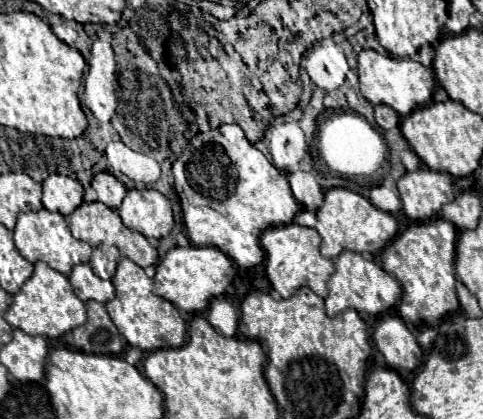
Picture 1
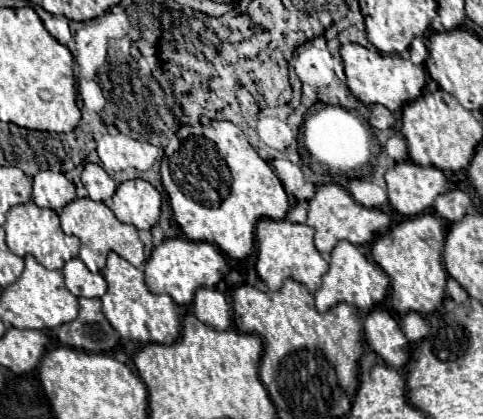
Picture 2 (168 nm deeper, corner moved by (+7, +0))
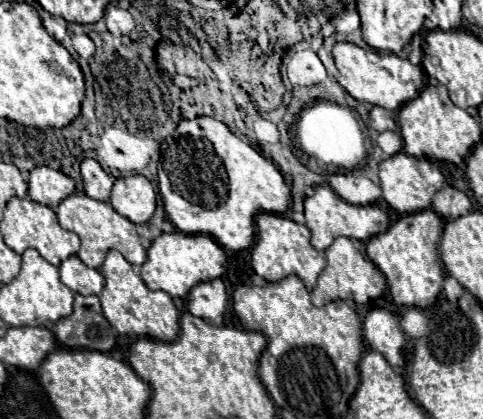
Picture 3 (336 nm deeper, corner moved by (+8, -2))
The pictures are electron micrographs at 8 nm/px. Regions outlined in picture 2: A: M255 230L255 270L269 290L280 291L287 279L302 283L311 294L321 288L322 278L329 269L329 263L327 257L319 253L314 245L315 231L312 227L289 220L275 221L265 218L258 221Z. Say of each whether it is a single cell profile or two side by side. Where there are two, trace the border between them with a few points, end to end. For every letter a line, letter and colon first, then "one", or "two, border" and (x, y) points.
A: one

